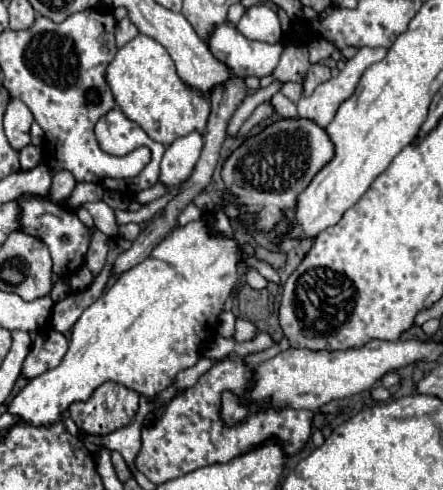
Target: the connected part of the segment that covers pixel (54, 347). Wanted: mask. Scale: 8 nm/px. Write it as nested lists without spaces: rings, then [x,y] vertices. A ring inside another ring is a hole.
[[[43,330],[37,334],[31,352],[23,364],[23,376],[35,378],[51,368],[57,368],[67,354],[67,338],[55,330]]]

